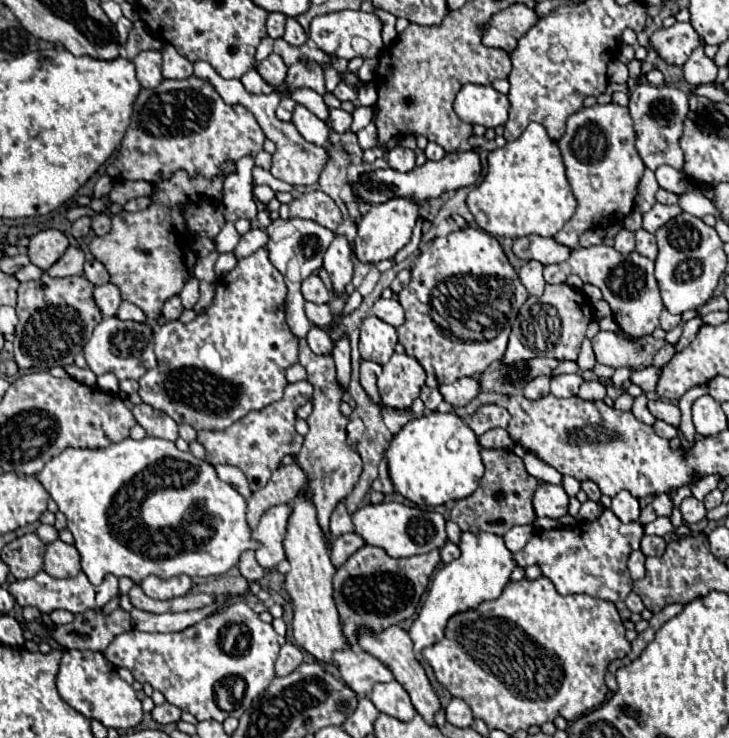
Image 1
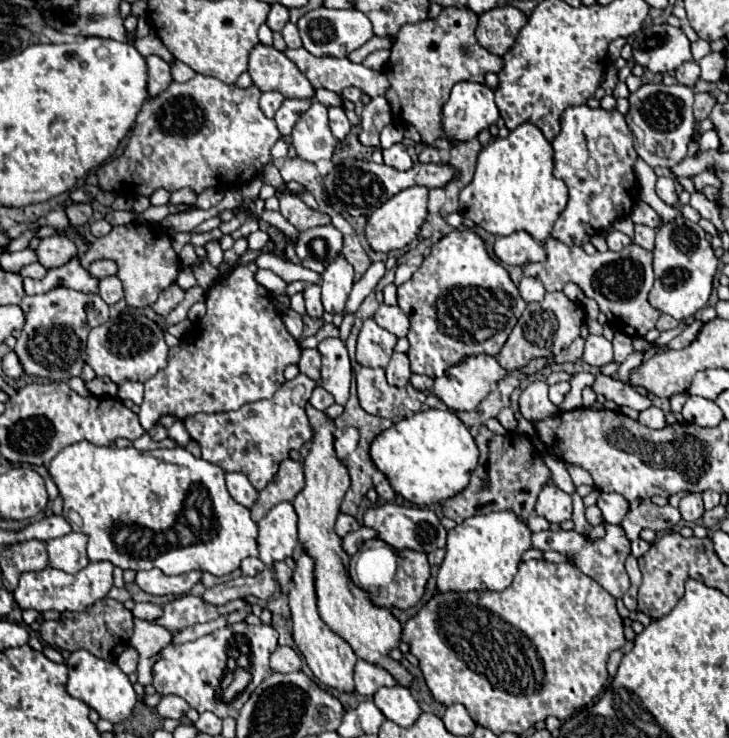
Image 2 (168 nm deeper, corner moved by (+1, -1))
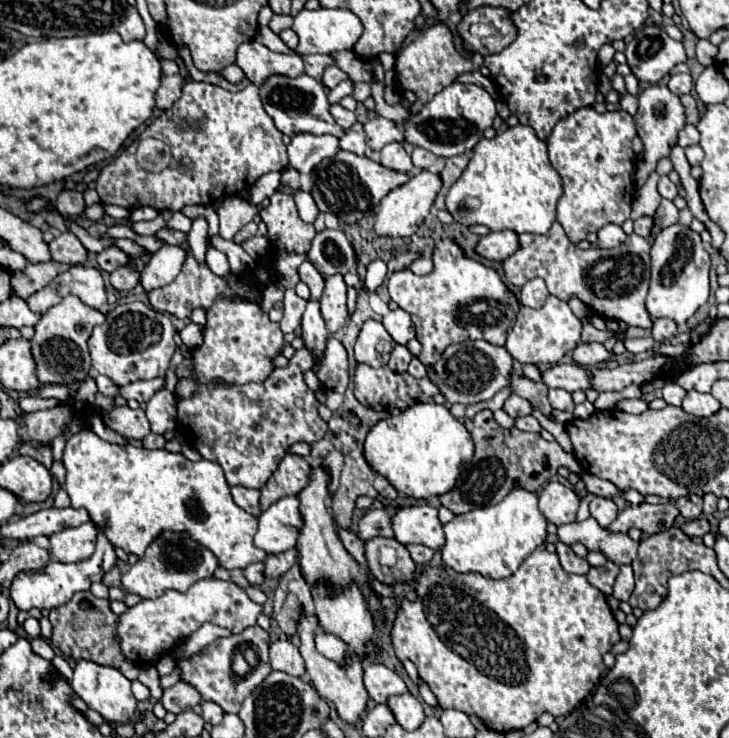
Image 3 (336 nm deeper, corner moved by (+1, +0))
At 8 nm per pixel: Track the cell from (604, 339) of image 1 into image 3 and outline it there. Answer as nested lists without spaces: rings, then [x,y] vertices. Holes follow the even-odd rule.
[[[584,343],[574,349],[572,357],[582,367],[594,367],[612,359],[612,353],[602,343]]]

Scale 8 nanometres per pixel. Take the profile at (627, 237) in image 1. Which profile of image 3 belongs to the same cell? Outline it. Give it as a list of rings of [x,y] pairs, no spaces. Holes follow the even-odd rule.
[[[606,225],[598,231],[598,245],[604,249],[612,249],[622,245],[622,241],[626,241],[626,233],[622,231],[620,225]]]

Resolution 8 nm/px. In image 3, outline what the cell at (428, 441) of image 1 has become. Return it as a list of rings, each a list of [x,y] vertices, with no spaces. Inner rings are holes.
[[[422,403],[412,405],[396,417],[378,421],[366,437],[364,457],[396,491],[412,499],[430,499],[434,495],[444,495],[454,487],[464,461],[474,457],[474,443],[464,423],[458,421],[446,405]]]

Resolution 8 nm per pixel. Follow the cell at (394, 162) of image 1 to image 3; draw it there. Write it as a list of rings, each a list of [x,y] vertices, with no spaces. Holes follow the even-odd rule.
[[[388,143],[382,151],[380,151],[380,163],[388,169],[400,171],[400,173],[414,173],[414,163],[410,159],[410,155],[406,153],[402,143]]]

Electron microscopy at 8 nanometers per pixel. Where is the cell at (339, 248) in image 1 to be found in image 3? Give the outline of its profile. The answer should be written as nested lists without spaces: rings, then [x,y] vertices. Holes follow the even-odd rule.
[[[340,273],[326,277],[326,287],[320,297],[320,307],[322,307],[322,317],[330,333],[336,333],[348,319],[346,289],[348,287]]]

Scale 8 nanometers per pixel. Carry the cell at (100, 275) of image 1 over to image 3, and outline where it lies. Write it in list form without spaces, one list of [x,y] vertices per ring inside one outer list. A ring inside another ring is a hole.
[[[116,245],[106,247],[106,249],[104,249],[102,253],[98,253],[98,257],[96,257],[100,269],[102,269],[102,271],[108,271],[108,273],[112,273],[114,269],[126,265],[128,259],[130,259],[130,257],[128,257],[122,249],[118,249]]]

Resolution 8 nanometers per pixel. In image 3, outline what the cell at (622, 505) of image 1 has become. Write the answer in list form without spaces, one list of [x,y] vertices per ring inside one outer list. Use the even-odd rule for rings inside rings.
[[[594,497],[594,499],[590,501],[590,513],[592,513],[592,517],[594,517],[602,527],[606,527],[606,525],[610,525],[610,523],[616,519],[618,507],[616,507],[616,503],[614,503],[612,499]]]

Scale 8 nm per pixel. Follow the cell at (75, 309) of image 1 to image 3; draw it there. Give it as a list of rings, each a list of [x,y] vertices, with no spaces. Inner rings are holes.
[[[74,295],[64,297],[62,303],[50,307],[46,313],[42,313],[40,321],[34,325],[34,335],[30,339],[38,381],[42,385],[48,385],[48,383],[76,385],[76,383],[84,381],[90,371],[90,353],[88,353],[86,341],[88,341],[92,329],[96,325],[100,325],[104,319],[106,319],[104,313],[100,313],[94,307],[84,305]]]

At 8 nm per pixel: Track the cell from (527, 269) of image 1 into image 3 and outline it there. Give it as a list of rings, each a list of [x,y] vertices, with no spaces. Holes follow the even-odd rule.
[[[536,277],[536,279],[528,281],[526,285],[522,285],[522,297],[520,297],[522,305],[538,309],[538,307],[544,305],[546,297],[548,297],[548,289],[546,289],[546,283],[540,277]]]

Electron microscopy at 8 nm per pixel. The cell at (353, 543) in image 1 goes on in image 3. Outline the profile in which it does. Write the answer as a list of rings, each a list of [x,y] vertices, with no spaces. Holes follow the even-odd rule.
[[[392,507],[384,509],[370,509],[362,519],[358,527],[358,539],[368,541],[372,537],[394,537],[392,527],[390,527],[390,517],[392,517]]]

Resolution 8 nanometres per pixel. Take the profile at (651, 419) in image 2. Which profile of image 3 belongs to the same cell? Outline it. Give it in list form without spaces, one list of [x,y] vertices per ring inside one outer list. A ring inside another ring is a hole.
[[[624,399],[616,405],[620,411],[626,411],[626,413],[632,413],[632,415],[640,415],[644,411],[648,411],[648,403],[644,399]]]

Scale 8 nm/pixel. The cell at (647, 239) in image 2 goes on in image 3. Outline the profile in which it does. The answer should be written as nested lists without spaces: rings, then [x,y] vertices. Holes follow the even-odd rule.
[[[640,217],[634,221],[634,233],[638,233],[640,237],[650,237],[652,231],[652,217]]]

